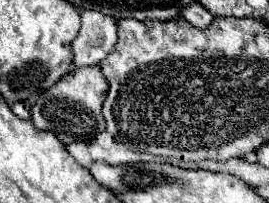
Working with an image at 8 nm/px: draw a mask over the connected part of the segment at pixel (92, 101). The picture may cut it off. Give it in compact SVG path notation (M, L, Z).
M80 67L64 75L50 91L44 91L32 105L32 125L40 131L52 131L64 145L72 141L92 143L96 135L104 131L104 119L100 115L102 101L106 97L106 79L98 67Z

